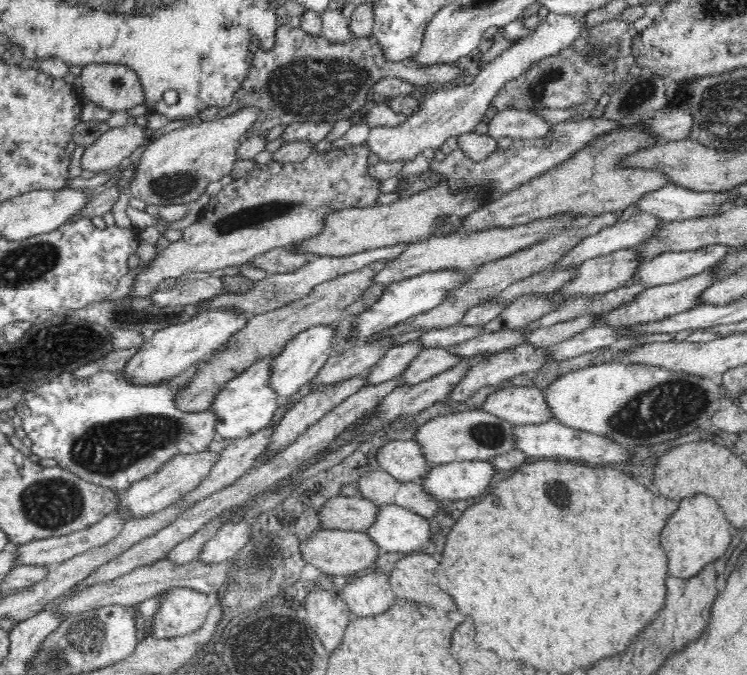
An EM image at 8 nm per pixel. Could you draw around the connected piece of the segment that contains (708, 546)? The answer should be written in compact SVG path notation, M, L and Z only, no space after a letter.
M704 493L682 499L679 502L679 507L670 515L669 520L666 521L664 530L660 534L662 548L668 554L668 570L670 570L670 574L678 576L678 578L690 578L690 576L696 576L706 564L710 564L710 562L714 562L717 558L722 557L728 548L728 544L730 544L731 529L731 523L724 516L724 512L722 512L716 499Z

